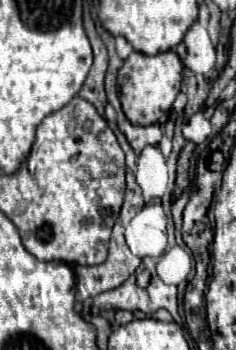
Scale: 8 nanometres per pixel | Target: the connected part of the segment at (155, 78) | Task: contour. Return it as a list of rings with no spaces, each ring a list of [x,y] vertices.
[[[165,51],[159,55],[143,55],[143,53],[131,53],[129,59],[125,59],[117,83],[123,97],[123,111],[127,119],[133,125],[155,125],[161,115],[167,115],[173,107],[173,101],[179,93],[183,77],[183,63],[177,57],[175,51]]]

